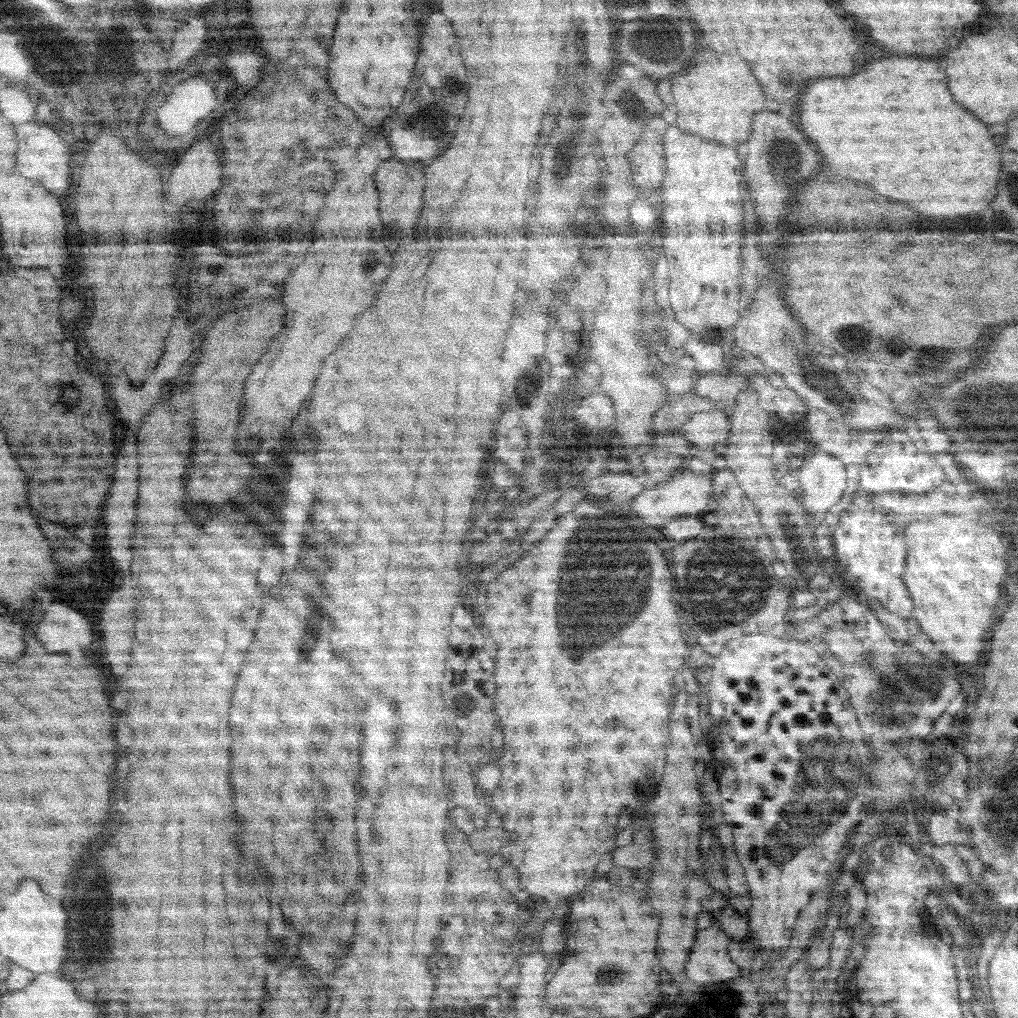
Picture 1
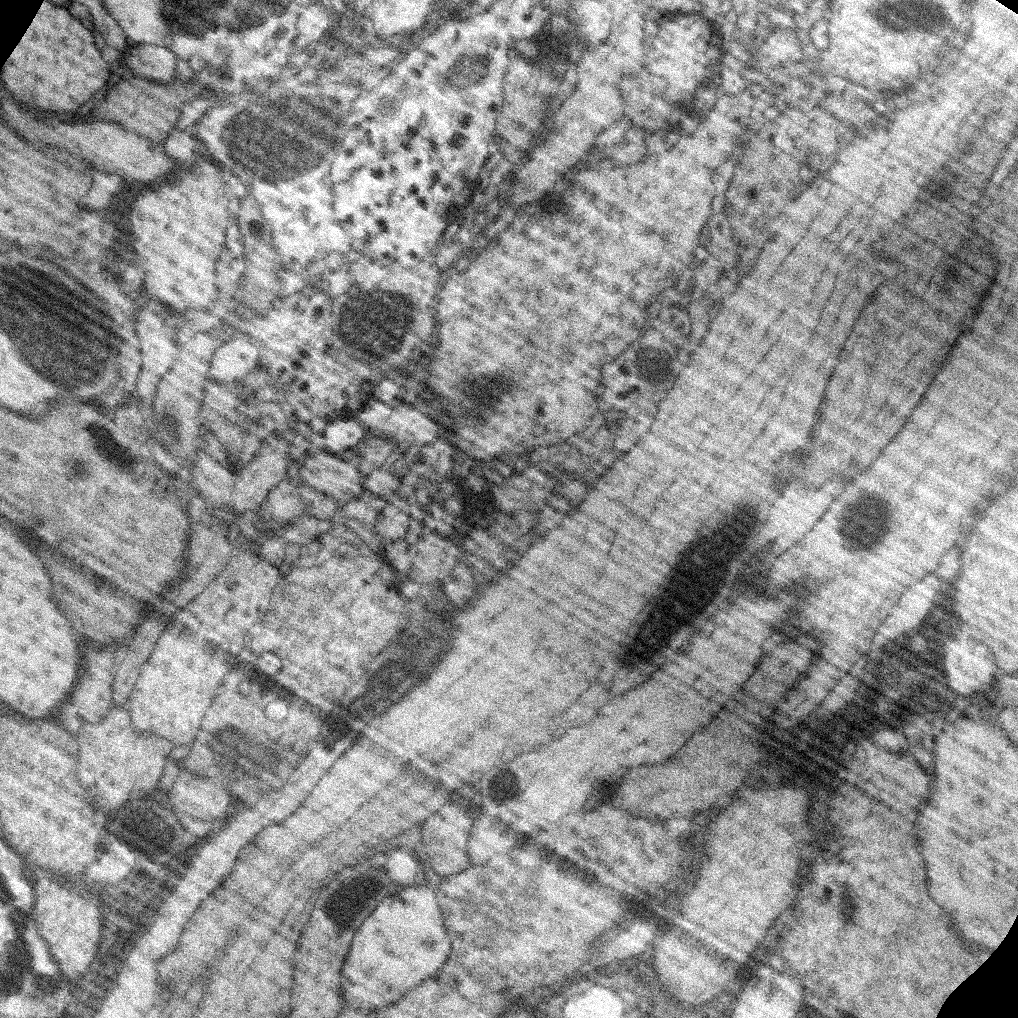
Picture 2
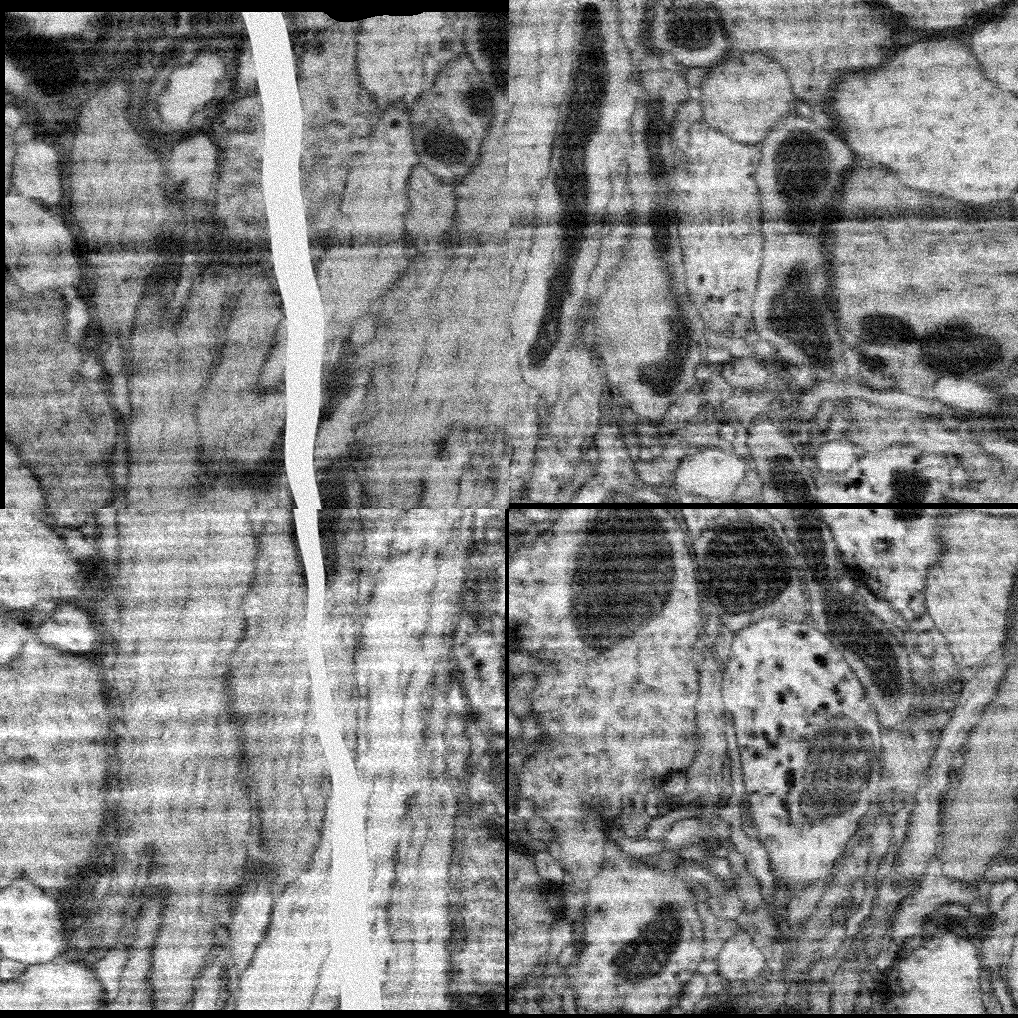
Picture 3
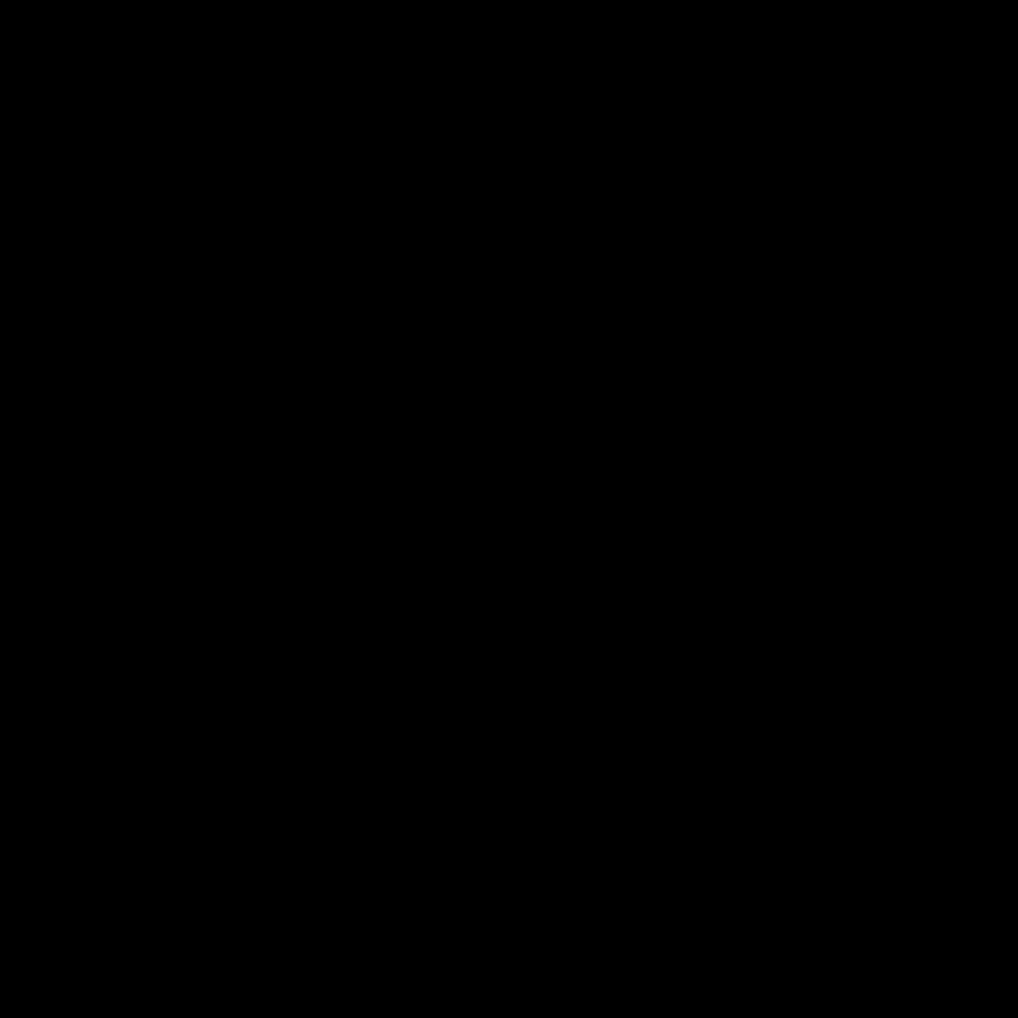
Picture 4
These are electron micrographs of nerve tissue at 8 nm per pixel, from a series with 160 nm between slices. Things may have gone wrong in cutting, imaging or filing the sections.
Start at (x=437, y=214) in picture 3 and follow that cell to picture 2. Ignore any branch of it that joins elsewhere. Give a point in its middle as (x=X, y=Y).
(x=444, y=848)

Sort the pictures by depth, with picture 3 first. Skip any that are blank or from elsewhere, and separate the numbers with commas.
3, 1, 2

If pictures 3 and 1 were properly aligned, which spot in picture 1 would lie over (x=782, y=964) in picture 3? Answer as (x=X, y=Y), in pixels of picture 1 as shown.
(x=765, y=970)

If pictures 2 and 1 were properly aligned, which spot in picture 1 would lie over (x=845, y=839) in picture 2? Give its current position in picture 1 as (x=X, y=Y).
(x=49, y=410)

